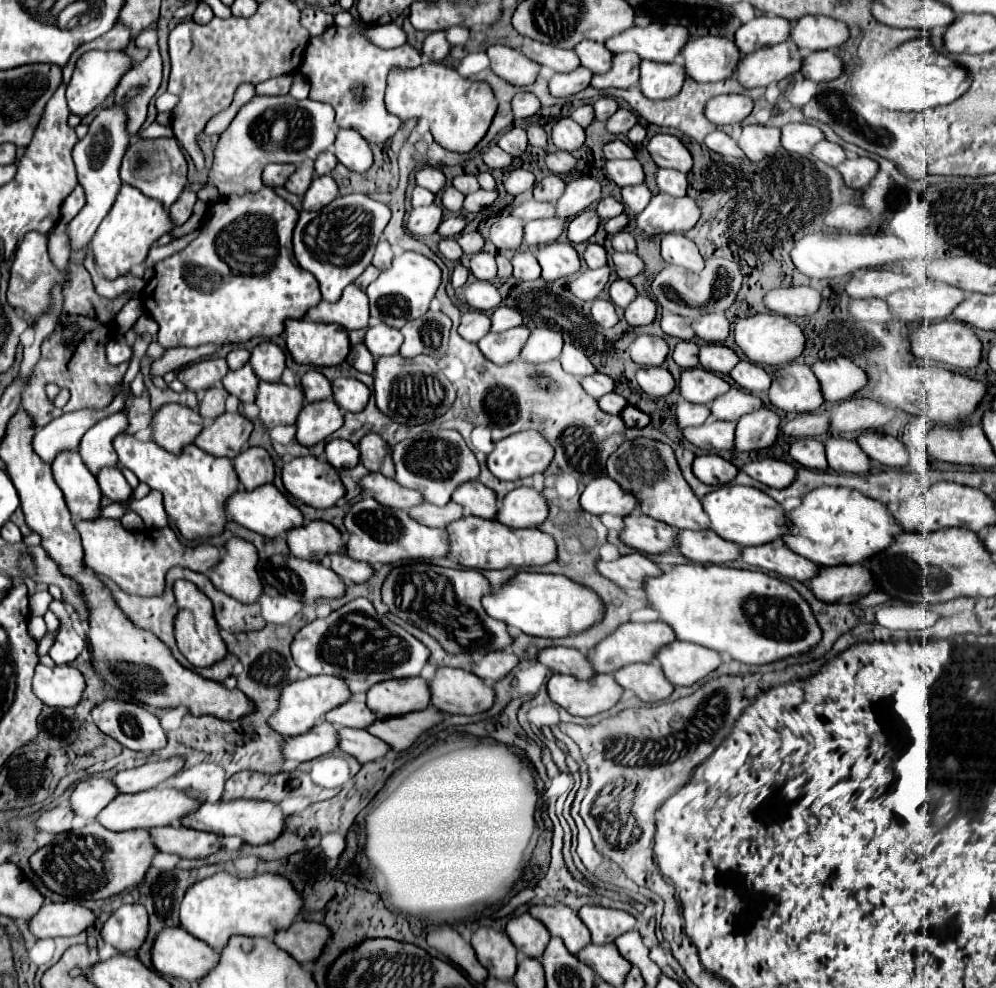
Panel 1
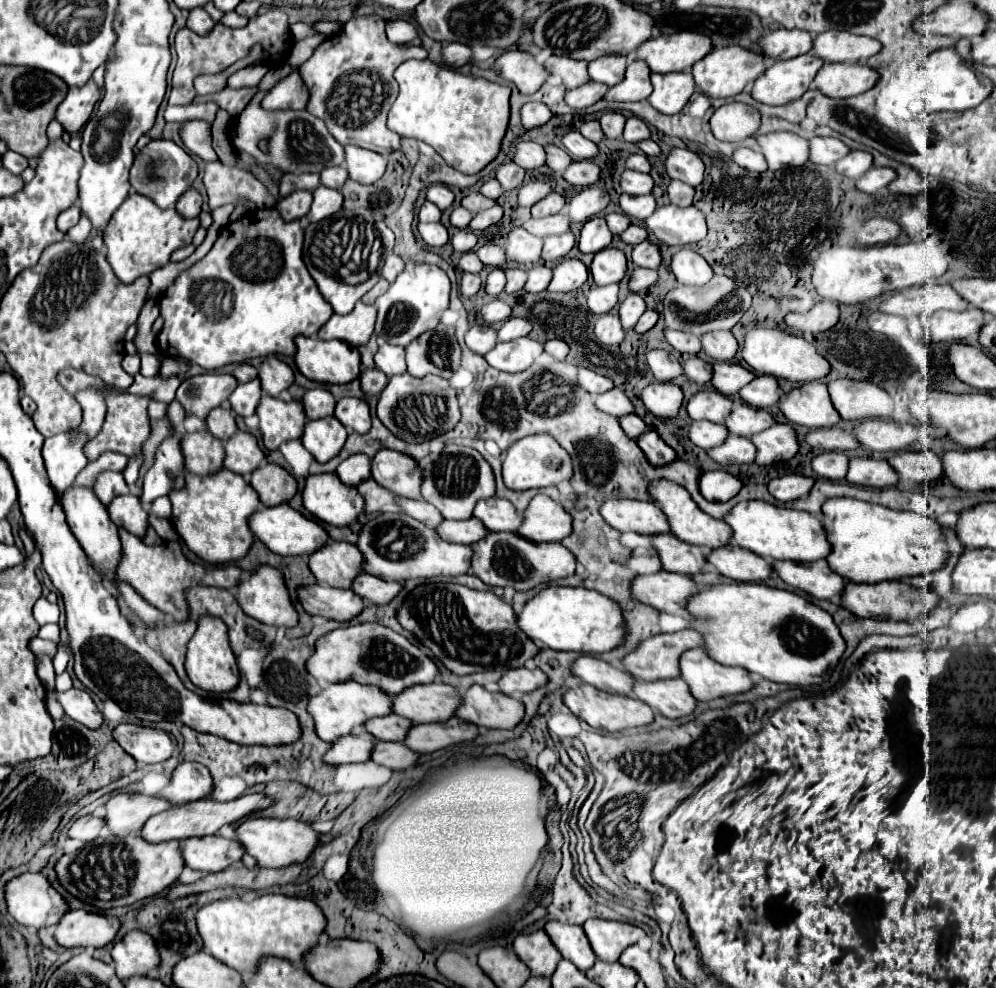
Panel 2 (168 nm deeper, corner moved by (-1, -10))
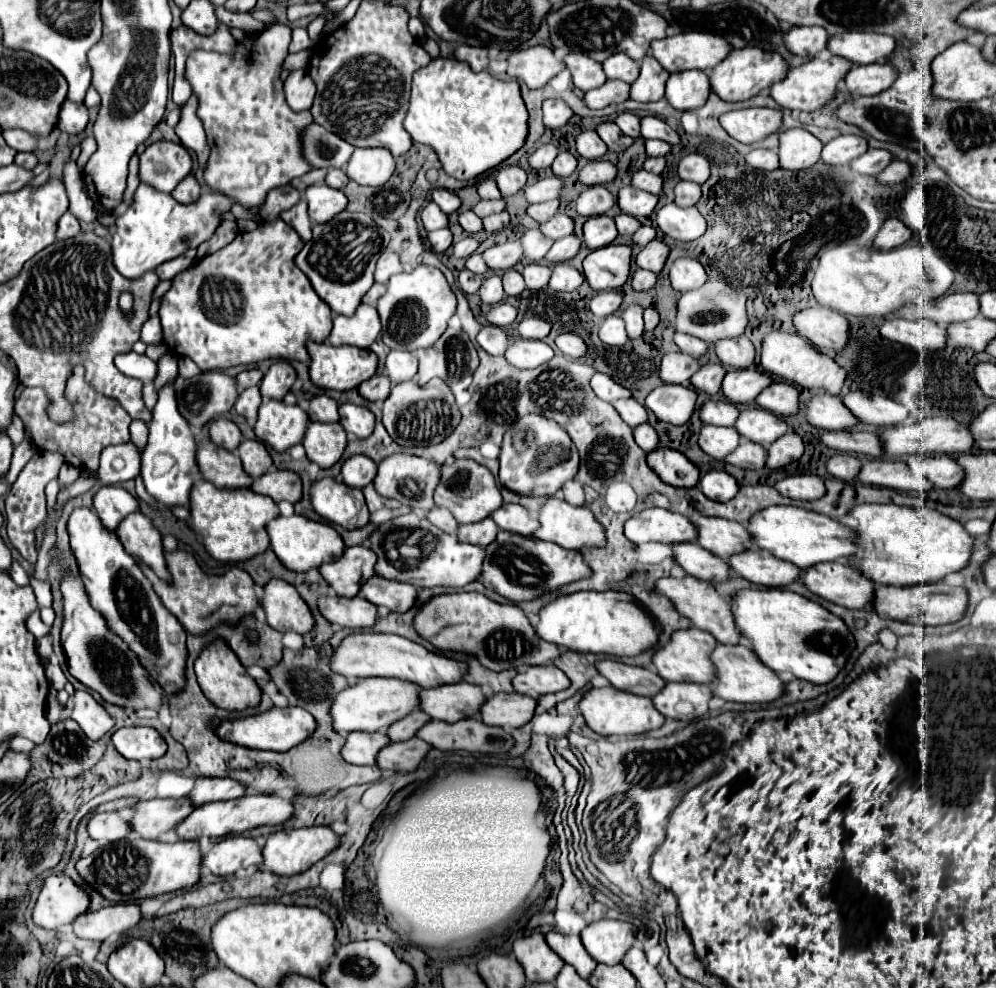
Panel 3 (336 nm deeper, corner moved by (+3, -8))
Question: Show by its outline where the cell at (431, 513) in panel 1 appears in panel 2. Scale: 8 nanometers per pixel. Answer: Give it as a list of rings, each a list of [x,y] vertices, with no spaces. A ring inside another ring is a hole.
[[[476,517],[468,521],[444,521],[436,531],[444,541],[462,543],[462,545],[472,545],[484,539],[484,535],[488,535],[488,529]]]

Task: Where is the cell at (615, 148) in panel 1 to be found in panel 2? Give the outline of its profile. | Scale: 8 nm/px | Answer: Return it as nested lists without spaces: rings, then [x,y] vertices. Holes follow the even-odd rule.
[[[644,153],[642,155],[630,155],[628,161],[626,161],[626,167],[640,171],[640,173],[650,173],[650,169],[652,169],[652,165],[650,165],[650,161]]]

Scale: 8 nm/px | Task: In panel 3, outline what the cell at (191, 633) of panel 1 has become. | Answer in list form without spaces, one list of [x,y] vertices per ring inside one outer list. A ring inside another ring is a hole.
[[[216,639],[210,645],[206,645],[200,651],[198,659],[194,661],[194,673],[198,677],[198,685],[200,685],[202,693],[214,705],[218,705],[222,709],[228,709],[228,711],[244,711],[246,707],[256,707],[260,703],[260,689],[258,689],[258,685],[244,671],[246,669],[242,667],[242,663],[238,661],[236,653],[232,653],[232,649],[226,645],[224,639]]]

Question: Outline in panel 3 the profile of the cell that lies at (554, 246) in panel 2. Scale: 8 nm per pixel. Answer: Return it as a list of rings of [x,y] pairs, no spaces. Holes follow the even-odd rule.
[[[568,235],[562,237],[558,241],[554,241],[552,249],[548,251],[548,255],[544,257],[548,263],[560,263],[560,261],[570,261],[580,249],[580,239],[576,235]]]

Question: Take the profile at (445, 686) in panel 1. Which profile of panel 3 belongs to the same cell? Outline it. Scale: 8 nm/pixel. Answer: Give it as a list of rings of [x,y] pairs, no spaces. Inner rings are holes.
[[[494,693],[480,707],[480,721],[514,729],[526,725],[536,709],[536,699],[520,693]]]

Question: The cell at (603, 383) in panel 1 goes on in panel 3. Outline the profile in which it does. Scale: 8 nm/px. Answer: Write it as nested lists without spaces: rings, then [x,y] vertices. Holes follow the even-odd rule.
[[[618,399],[618,401],[612,401],[612,407],[620,413],[620,417],[630,425],[630,427],[636,427],[640,423],[646,423],[648,421],[648,413],[644,409],[644,405],[640,405],[636,399]]]

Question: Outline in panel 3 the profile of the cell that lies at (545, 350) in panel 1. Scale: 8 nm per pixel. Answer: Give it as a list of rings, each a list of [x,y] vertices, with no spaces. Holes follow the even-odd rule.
[[[574,333],[558,335],[558,337],[556,337],[556,347],[558,347],[562,353],[570,355],[570,357],[582,357],[582,355],[586,353],[584,341],[582,341],[578,335],[574,335]]]

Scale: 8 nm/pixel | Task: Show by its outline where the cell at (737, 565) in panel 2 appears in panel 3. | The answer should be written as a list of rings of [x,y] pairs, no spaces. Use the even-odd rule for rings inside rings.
[[[746,549],[742,553],[734,553],[728,557],[728,565],[736,575],[764,587],[782,587],[800,575],[796,565],[788,565],[788,561],[780,561],[762,549]]]

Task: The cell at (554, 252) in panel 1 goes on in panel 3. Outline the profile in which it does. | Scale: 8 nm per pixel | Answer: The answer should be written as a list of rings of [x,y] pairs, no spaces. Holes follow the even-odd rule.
[[[556,263],[550,277],[550,287],[554,291],[574,291],[582,285],[584,277],[570,263]]]

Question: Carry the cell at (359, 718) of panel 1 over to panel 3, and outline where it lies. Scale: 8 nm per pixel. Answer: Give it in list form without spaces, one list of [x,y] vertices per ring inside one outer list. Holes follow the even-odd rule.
[[[412,711],[412,713],[408,713],[406,717],[402,717],[400,721],[392,723],[386,733],[388,733],[390,741],[408,741],[410,737],[416,735],[416,731],[418,731],[426,721],[430,721],[430,717],[428,717],[426,713],[422,713],[422,711]]]

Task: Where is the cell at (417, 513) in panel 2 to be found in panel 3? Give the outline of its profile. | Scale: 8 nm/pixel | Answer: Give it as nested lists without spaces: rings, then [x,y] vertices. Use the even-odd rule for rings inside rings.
[[[434,507],[434,509],[430,509],[428,511],[428,521],[432,523],[432,525],[436,525],[438,529],[442,529],[442,531],[446,531],[446,533],[454,533],[456,531],[456,525],[458,525],[458,521],[452,517],[452,513],[448,513],[448,509],[444,509],[444,507]]]

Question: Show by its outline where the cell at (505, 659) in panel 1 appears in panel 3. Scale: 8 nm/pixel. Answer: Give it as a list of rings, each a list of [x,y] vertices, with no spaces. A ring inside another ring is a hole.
[[[538,665],[538,667],[526,667],[516,673],[512,679],[514,691],[528,695],[528,697],[538,697],[544,693],[556,693],[562,691],[570,685],[568,677],[554,665]]]

